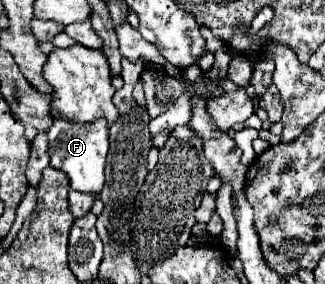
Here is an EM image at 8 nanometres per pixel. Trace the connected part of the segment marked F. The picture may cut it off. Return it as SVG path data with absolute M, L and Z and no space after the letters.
M56 119L54 125L48 131L50 139L50 165L58 171L62 171L70 187L80 193L94 193L100 195L104 185L104 161L108 153L108 125L106 119L92 121L90 125L74 125L66 119Z

